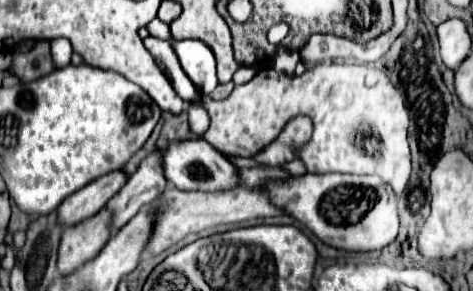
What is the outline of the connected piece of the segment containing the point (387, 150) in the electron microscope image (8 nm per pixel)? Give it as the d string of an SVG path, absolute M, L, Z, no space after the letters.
M302 59L301 62L306 66L306 71L301 77L285 77L273 69L259 69L249 83L237 85L225 101L205 99L211 125L203 137L223 153L253 157L255 151L261 151L279 135L279 131L291 117L309 115L313 119L313 137L299 153L299 159L307 165L309 173L379 175L396 196L404 196L407 193L409 171L412 171L411 151L407 145L407 125L410 125L411 115L409 107L403 107L407 105L406 97L405 101L401 101L397 99L397 91L381 91L381 79L387 77L375 67L347 62L333 63L332 60L318 64L305 63Z

